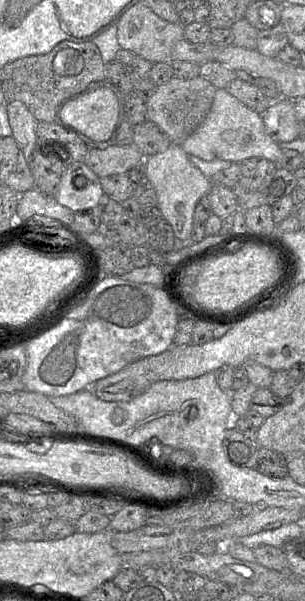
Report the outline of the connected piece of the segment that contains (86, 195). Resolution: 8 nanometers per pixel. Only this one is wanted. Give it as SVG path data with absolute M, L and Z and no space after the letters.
M66 162L54 198L75 213L95 210L103 194L100 178L85 162Z

